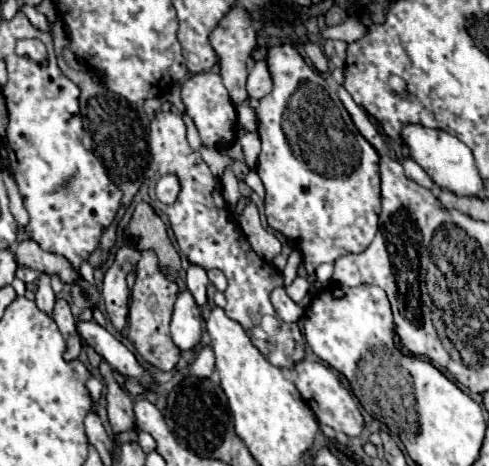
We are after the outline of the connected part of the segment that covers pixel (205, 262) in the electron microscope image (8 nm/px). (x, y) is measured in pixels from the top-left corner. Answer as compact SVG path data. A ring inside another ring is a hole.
M169 110L169 112L157 112L153 116L151 130L149 130L149 147L150 169L153 170L149 196L153 200L153 206L169 218L177 244L191 264L201 266L201 268L223 270L223 274L229 280L229 286L225 290L225 298L227 298L225 314L231 320L239 322L245 332L251 332L253 328L257 328L255 310L263 302L257 298L257 294L271 294L273 288L283 286L281 272L273 270L269 262L263 262L263 258L259 258L251 250L251 244L247 242L241 228L237 228L231 208L227 208L227 202L221 194L219 178L213 178L201 154L187 144L185 124L183 124L181 114ZM167 174L177 176L181 184L181 190L173 204L161 204L155 198L155 182Z

